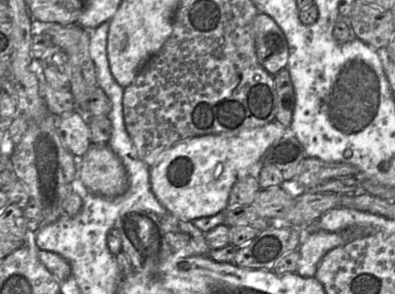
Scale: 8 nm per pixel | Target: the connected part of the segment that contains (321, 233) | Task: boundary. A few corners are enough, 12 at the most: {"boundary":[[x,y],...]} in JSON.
{"boundary":[[320,229],[298,248],[296,273],[314,277],[329,251],[355,238],[349,231]]}

